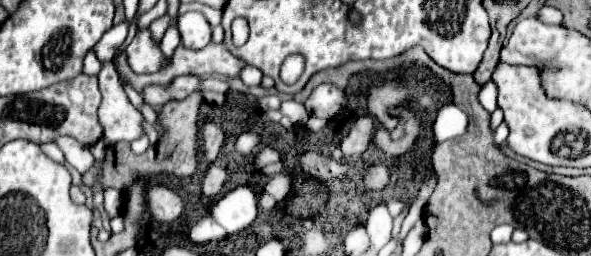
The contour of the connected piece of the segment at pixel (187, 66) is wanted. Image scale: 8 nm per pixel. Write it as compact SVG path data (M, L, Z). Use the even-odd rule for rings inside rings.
M210 43L206 49L200 49L196 53L192 53L190 49L184 49L180 45L172 57L172 63L152 75L136 75L136 73L128 71L128 63L124 61L124 55L120 55L116 63L118 63L120 75L124 75L128 81L132 81L132 85L138 93L140 93L140 89L144 89L144 85L150 85L150 83L162 85L184 73L198 75L198 77L214 75L214 73L226 75L226 77L238 77L240 71L246 67L246 61L228 53L228 49L224 49L224 45L214 45L214 43Z

